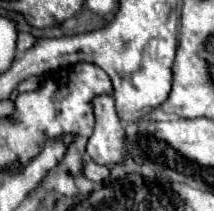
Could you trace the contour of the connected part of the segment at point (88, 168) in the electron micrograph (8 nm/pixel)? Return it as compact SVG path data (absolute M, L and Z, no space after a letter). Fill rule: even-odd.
M87 160L85 166L83 166L83 174L87 178L91 178L91 180L101 182L101 180L105 180L109 176L109 168L107 166L101 166L101 164L95 164L93 160Z

